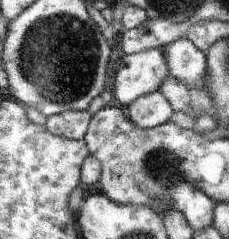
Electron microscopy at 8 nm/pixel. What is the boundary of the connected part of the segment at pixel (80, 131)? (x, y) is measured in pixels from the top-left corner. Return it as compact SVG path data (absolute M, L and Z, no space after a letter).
M65 111L57 115L48 117L48 129L53 134L71 138L75 140L83 140L93 122L94 115L86 111Z

